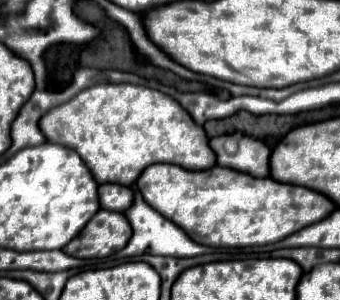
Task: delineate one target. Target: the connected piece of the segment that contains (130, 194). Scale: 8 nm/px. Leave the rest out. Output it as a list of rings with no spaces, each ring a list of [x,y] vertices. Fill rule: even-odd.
[[[104,183],[98,187],[100,195],[100,207],[108,211],[120,211],[124,213],[130,203],[134,203],[134,191],[130,187],[118,185],[118,183]]]

